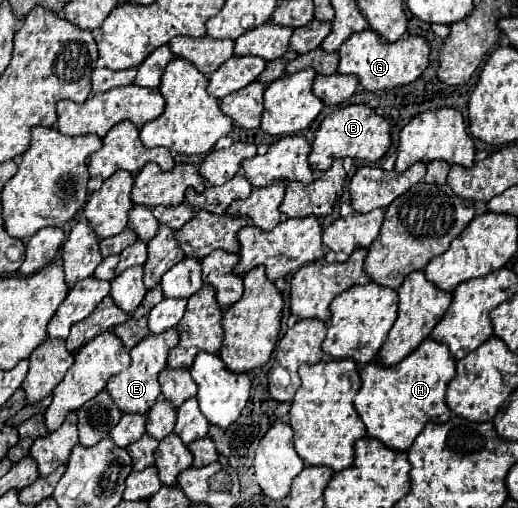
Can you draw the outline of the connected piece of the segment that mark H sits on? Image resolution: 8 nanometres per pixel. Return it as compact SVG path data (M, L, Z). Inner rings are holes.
M427 337L411 355L407 355L397 365L387 367L379 361L371 361L367 365L361 365L359 375L361 375L361 389L357 391L353 401L355 409L359 411L359 417L367 427L367 435L373 439L379 439L389 449L407 451L427 423L447 423L451 417L451 411L445 403L445 389L447 389L447 383L455 377L455 359L447 345L441 345L431 337Z

